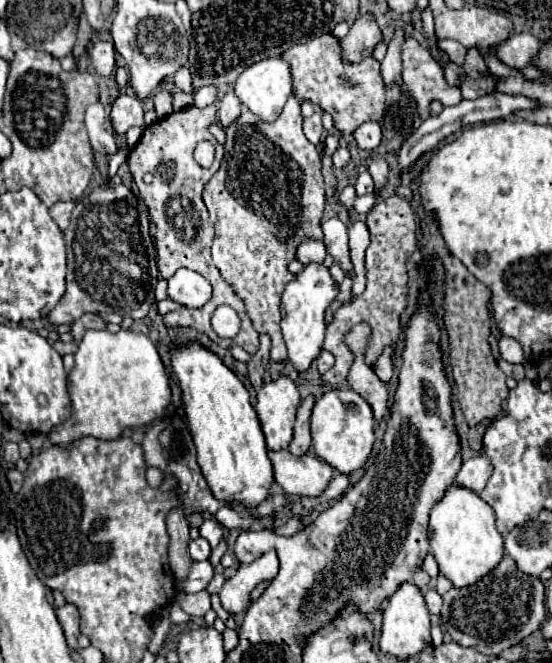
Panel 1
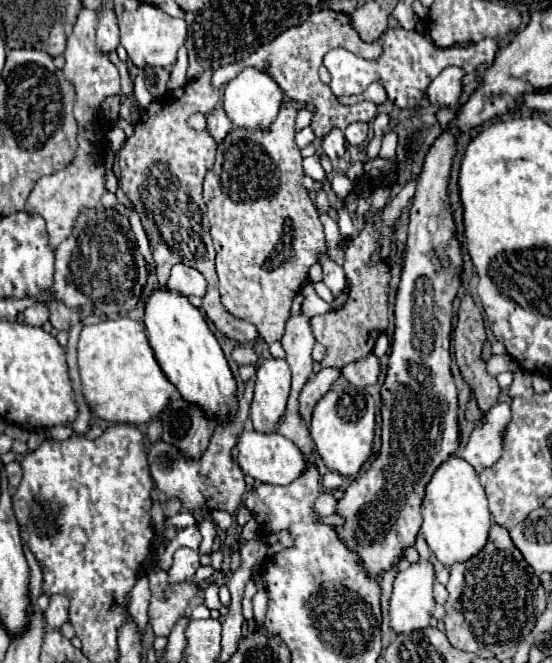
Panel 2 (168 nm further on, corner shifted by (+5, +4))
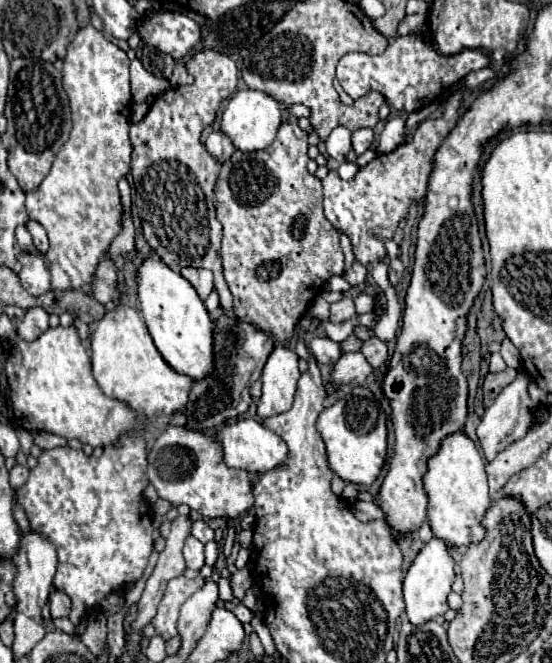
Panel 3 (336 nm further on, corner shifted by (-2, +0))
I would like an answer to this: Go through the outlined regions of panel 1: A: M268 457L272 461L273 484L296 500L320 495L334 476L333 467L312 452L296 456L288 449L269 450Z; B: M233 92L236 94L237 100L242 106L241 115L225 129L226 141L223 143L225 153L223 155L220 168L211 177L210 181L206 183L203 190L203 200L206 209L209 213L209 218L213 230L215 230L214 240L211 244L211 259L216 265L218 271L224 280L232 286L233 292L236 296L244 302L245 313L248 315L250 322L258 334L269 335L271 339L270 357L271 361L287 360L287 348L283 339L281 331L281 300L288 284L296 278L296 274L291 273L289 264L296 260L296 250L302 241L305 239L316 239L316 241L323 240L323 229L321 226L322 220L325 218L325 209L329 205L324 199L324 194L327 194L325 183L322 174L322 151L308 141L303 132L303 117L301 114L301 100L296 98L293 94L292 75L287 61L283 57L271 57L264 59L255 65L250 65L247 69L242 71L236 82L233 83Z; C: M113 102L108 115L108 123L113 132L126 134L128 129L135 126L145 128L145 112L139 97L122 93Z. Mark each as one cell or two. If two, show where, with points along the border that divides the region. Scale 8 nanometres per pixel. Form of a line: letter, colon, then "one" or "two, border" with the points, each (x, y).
A: one
B: two, border (292, 94), (272, 122), (264, 122), (248, 109), (242, 109)
C: one

